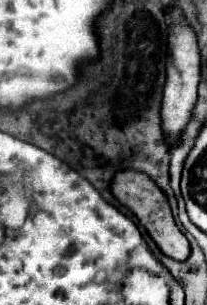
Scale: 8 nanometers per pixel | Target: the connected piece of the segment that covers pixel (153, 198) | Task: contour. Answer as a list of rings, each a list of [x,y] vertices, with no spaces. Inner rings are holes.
[[[125,169],[125,171],[119,171],[119,175],[113,177],[113,183],[111,183],[111,191],[113,195],[119,199],[121,205],[125,205],[137,219],[139,223],[149,231],[151,239],[159,245],[159,249],[171,257],[171,259],[177,259],[177,261],[183,261],[187,259],[189,255],[189,241],[187,237],[179,231],[175,219],[173,219],[173,213],[171,213],[171,207],[169,207],[169,201],[165,197],[165,193],[155,185],[153,179],[149,179],[145,173],[139,173],[139,171],[133,171],[133,169]]]

